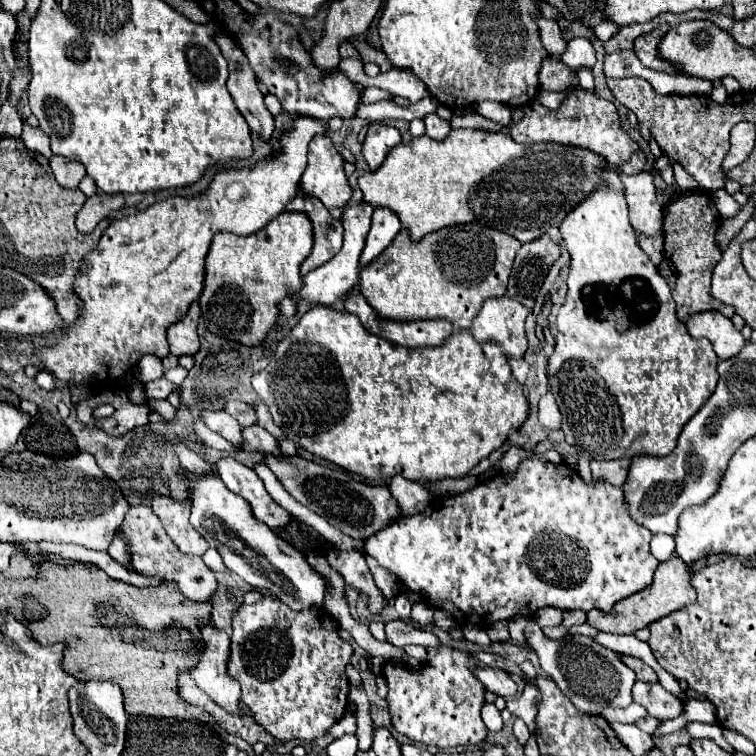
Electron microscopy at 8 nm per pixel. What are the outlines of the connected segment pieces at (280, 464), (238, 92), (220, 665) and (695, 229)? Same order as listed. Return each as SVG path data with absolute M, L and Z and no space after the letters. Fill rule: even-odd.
M258 451L264 457L264 463L270 467L270 471L276 475L276 479L282 483L282 487L302 505L308 505L314 513L324 517L330 525L340 529L344 535L354 539L368 539L372 533L384 529L392 519L398 517L398 505L392 497L388 487L384 485L366 485L362 481L352 479L346 471L338 467L324 467L314 461L308 461L304 457L280 457L276 459L270 453Z
M216 31L214 37L224 59L228 61L228 91L236 107L240 109L252 131L260 133L264 139L270 139L270 135L274 133L274 117L264 105L264 95L258 89L258 81L252 73L252 67L248 65L248 59L240 53L240 47L226 33Z
M204 625L206 651L198 667L192 671L196 685L222 709L232 715L246 717L246 711L240 709L240 683L230 677L230 639L226 633L218 631L214 625Z
M708 191L682 193L676 201L668 205L664 213L664 257L670 259L676 269L678 281L672 295L678 305L680 321L686 321L690 315L700 311L720 311L726 317L734 315L734 309L730 305L724 305L710 295L712 269L722 257L722 251L716 245L718 219L720 215L714 205L714 195Z

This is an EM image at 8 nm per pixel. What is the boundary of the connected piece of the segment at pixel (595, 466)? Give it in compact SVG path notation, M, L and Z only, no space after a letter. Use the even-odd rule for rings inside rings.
M630 459L620 461L590 461L590 473L598 481L608 481L610 485L622 485L628 473Z

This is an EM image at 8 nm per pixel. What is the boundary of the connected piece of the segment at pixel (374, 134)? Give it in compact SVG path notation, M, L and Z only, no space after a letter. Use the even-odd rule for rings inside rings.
M372 121L368 125L368 133L366 133L366 139L362 143L362 155L364 155L366 163L370 165L370 169L376 171L384 163L390 149L394 145L398 145L400 141L402 141L402 135L396 127Z

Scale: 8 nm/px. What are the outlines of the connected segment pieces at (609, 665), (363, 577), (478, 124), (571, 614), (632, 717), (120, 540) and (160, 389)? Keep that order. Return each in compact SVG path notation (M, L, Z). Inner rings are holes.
M536 621L528 623L526 639L530 647L536 651L544 673L558 685L558 689L582 711L584 701L590 703L606 703L612 707L628 707L632 703L632 685L636 681L636 673L628 669L618 653L594 641L594 637L586 635L566 635L558 641L548 639Z
M336 551L336 557L332 557L330 565L344 577L346 583L354 585L358 591L366 593L370 597L370 611L380 613L386 605L380 589L374 585L372 573L364 561L364 553L358 551Z
M452 111L450 125L452 125L452 129L458 129L458 127L490 129L490 131L500 131L500 129L502 129L502 125L496 125L494 121L488 121L486 117L480 117L480 115L456 115L454 111Z
M564 611L562 623L556 625L556 631L566 633L570 627L580 625L580 623L584 623L584 621L586 621L586 613L584 613L584 611Z
M632 703L628 709L612 709L612 707L606 707L606 709L602 711L602 717L604 717L608 723L620 721L620 723L634 725L636 721L640 721L640 719L648 717L648 711L646 711L642 705Z
M116 535L114 541L112 541L112 545L110 545L110 549L108 549L108 553L110 553L110 557L112 557L114 561L118 561L120 565L124 565L128 571L136 573L134 567L132 567L130 551L128 551L128 541L126 541L124 537L118 537L118 535Z
M164 377L158 379L158 381L150 381L144 385L144 391L146 391L146 397L148 399L166 399L172 391L180 391L178 385L166 381Z

